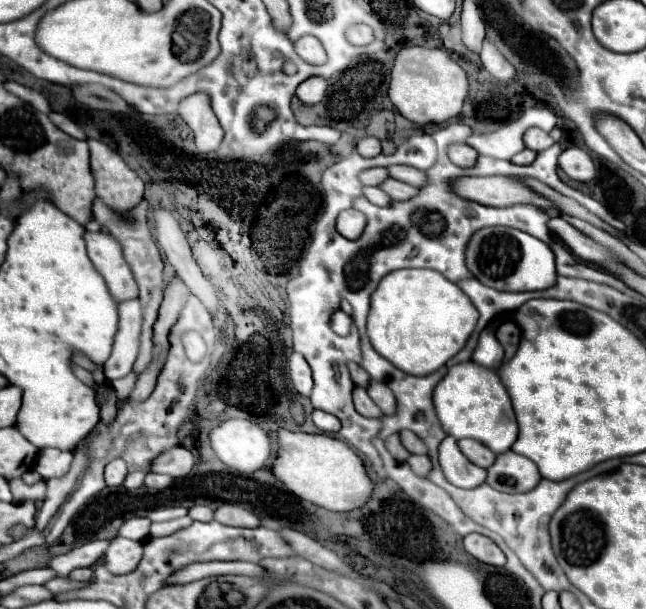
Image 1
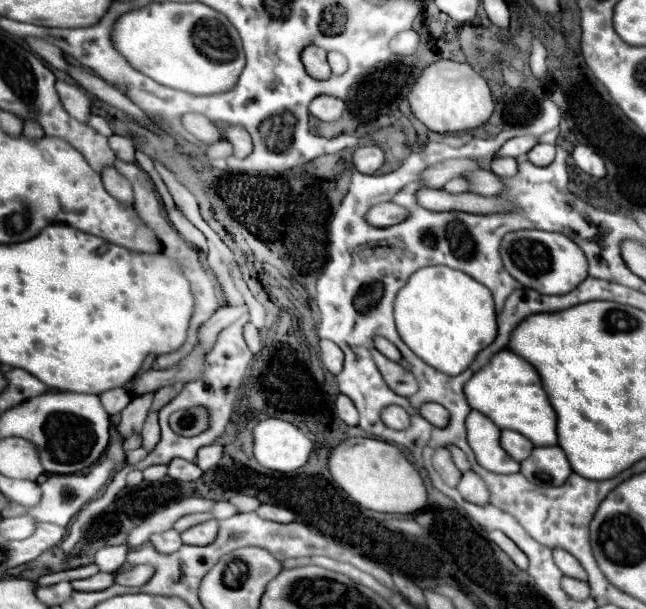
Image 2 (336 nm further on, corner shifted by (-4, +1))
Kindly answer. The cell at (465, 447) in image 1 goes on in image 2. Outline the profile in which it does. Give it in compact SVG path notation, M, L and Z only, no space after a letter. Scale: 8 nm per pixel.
M503 430L501 432L501 444L507 450L507 454L511 454L511 458L515 458L517 462L523 462L535 448L531 444L531 440L527 440L523 434L519 434L515 430Z

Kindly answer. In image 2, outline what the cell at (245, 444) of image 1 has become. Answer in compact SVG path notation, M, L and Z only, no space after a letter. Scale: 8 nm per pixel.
M267 418L253 430L257 462L269 470L293 472L309 462L315 444L295 424Z

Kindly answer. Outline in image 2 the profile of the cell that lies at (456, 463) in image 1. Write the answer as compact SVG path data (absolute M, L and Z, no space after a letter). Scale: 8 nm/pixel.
M471 410L467 416L467 440L477 456L477 462L483 468L499 474L519 472L521 464L501 448L499 436L501 430L493 424L493 420L477 410Z

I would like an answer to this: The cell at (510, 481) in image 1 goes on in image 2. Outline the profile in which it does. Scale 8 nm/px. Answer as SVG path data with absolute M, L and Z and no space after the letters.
M543 446L521 462L521 474L539 486L561 486L571 476L571 464L561 446Z

